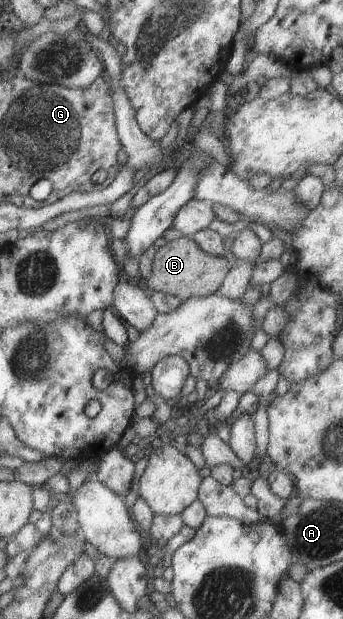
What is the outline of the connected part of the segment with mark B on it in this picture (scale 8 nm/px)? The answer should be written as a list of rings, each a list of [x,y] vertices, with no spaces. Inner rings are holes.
[[[188,236],[166,241],[154,253],[150,277],[142,282],[149,292],[160,292],[183,301],[190,297],[214,294],[220,287],[228,263],[224,257],[214,257],[204,253],[196,242]]]

